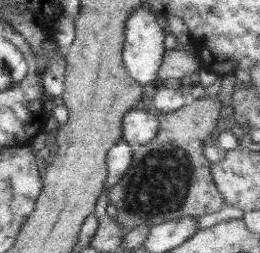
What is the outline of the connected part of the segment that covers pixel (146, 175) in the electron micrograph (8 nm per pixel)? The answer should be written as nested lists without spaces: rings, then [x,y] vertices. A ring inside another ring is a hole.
[[[215,97],[185,101],[181,108],[160,113],[160,131],[150,144],[136,147],[132,166],[125,180],[110,191],[110,202],[117,210],[115,220],[126,231],[147,223],[158,225],[185,215],[198,217],[217,212],[225,202],[211,177],[211,165],[204,157],[205,140],[217,132],[220,103]]]

